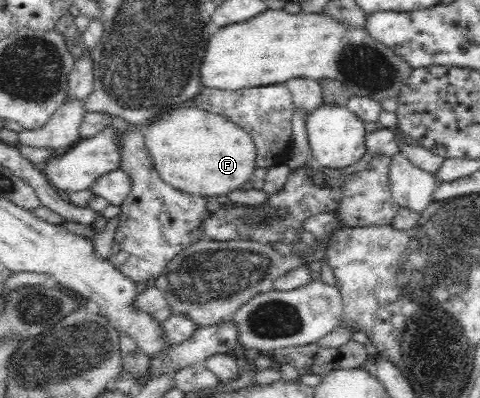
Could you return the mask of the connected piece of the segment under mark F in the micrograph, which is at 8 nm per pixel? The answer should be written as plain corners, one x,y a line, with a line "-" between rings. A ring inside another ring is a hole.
179,107
156,114
156,119
142,128
145,147
151,156
154,170
167,185
193,196
214,197
243,188
247,181
253,181
256,165
256,149
249,133
239,125
223,117
197,109
197,107

